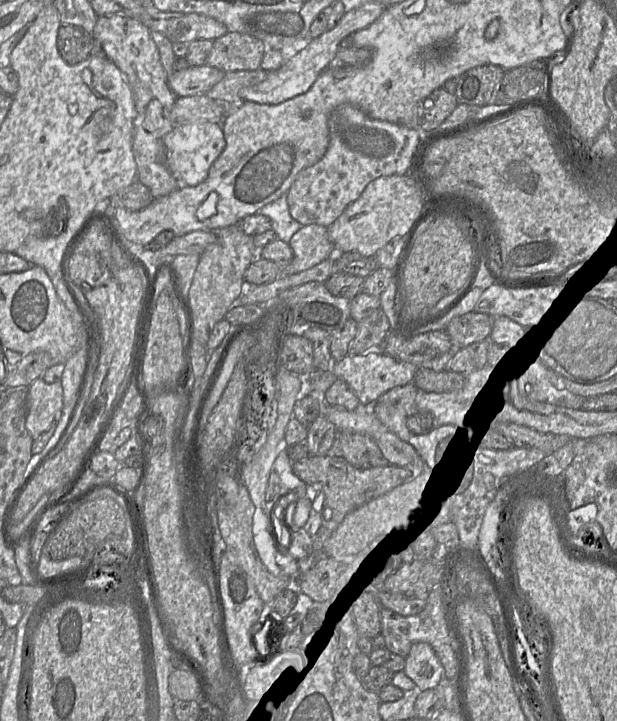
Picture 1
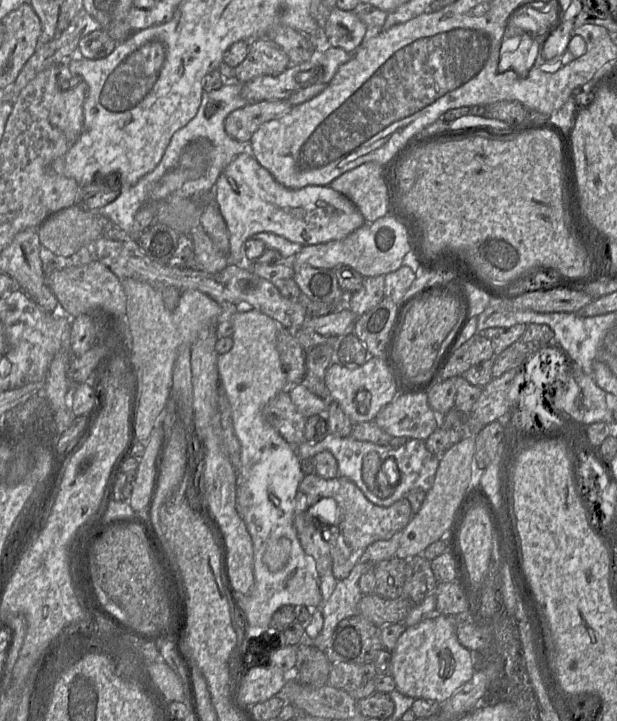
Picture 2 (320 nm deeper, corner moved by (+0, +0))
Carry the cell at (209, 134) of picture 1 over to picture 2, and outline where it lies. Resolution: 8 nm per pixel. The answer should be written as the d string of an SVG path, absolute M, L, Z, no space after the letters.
M250 152L240 153L225 167L213 188L213 201L229 231L229 264L240 267L250 268L254 262L243 253L243 245L256 233L273 233L307 246L343 239L366 223L344 195L329 186L286 188Z

